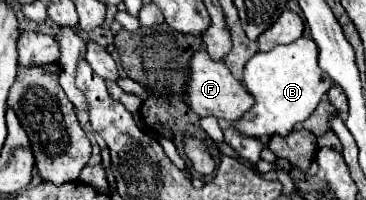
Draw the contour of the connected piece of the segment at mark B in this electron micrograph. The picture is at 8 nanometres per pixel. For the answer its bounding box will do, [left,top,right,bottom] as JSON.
[232,38,332,138]

